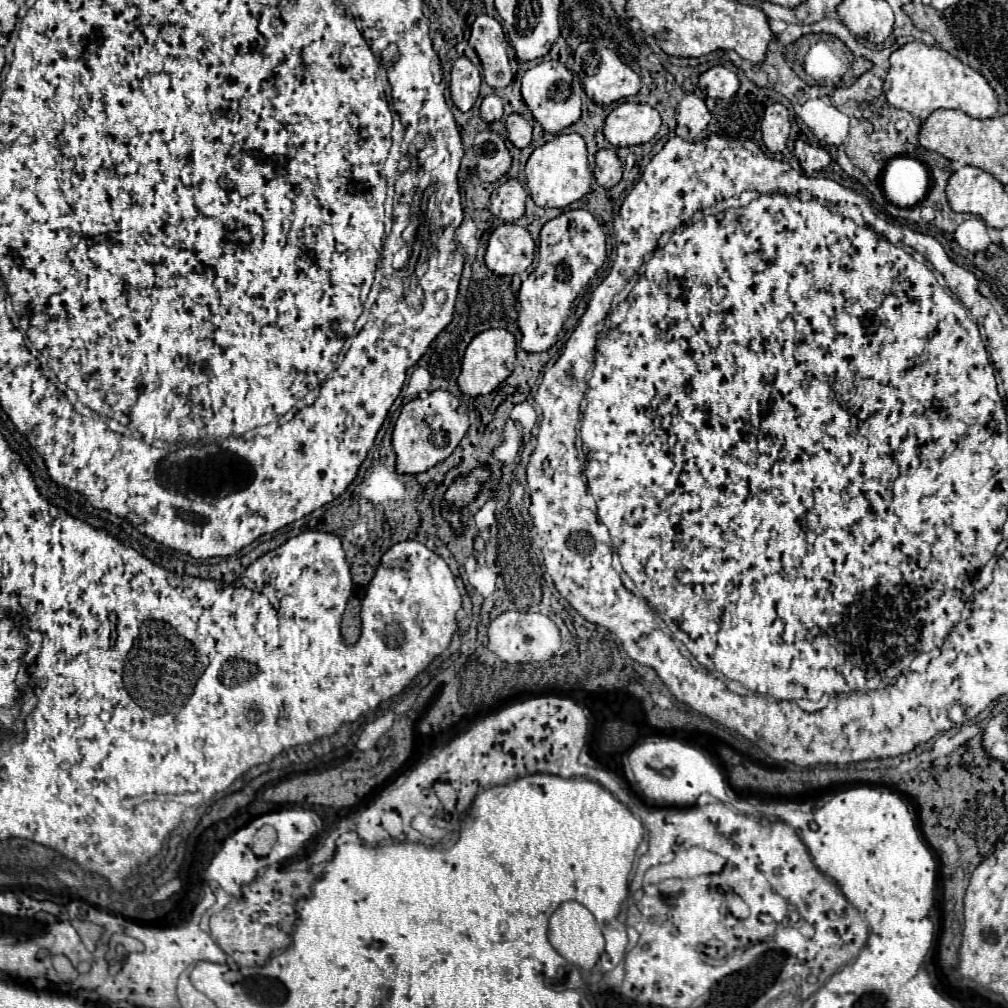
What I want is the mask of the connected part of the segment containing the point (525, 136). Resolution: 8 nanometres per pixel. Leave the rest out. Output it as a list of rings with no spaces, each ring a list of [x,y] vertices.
[[[510,114],[508,120],[506,120],[506,128],[508,128],[508,140],[516,148],[526,148],[530,144],[530,140],[532,140],[532,126],[522,114]]]

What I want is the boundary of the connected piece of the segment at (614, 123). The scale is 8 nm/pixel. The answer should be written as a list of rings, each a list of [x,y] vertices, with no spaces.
[[[618,104],[604,122],[604,136],[614,148],[650,142],[660,128],[660,114],[650,104]]]

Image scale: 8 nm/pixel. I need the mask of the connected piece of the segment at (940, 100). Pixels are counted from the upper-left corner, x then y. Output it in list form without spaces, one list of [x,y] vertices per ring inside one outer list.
[[[918,40],[908,42],[890,54],[890,70],[884,78],[882,90],[888,104],[902,108],[920,120],[926,120],[938,108],[962,110],[972,118],[992,118],[998,110],[996,92],[980,72],[962,64],[946,50],[926,46]]]

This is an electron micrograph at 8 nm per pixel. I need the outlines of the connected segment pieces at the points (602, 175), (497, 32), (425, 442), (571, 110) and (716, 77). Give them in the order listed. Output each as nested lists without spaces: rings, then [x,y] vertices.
[[[598,150],[596,152],[594,178],[606,190],[610,190],[612,186],[616,186],[620,182],[620,178],[622,178],[622,164],[620,164],[620,160],[618,160],[614,150]]]
[[[478,16],[471,25],[470,46],[476,50],[482,62],[482,74],[488,86],[506,88],[514,74],[508,62],[508,42],[502,26],[490,16]]]
[[[434,390],[428,398],[410,400],[394,426],[392,432],[392,448],[396,452],[396,472],[400,474],[420,474],[446,460],[458,442],[464,438],[468,430],[468,410],[466,406],[452,396],[448,390]]]
[[[544,60],[538,66],[530,68],[522,76],[522,98],[524,98],[526,106],[530,108],[534,120],[546,132],[558,134],[564,128],[572,126],[580,118],[582,100],[580,100],[580,96],[574,94],[572,82],[574,82],[574,74],[564,64],[560,64],[558,60]]]
[[[712,66],[698,78],[698,88],[710,98],[732,98],[738,86],[738,76],[726,66]]]

